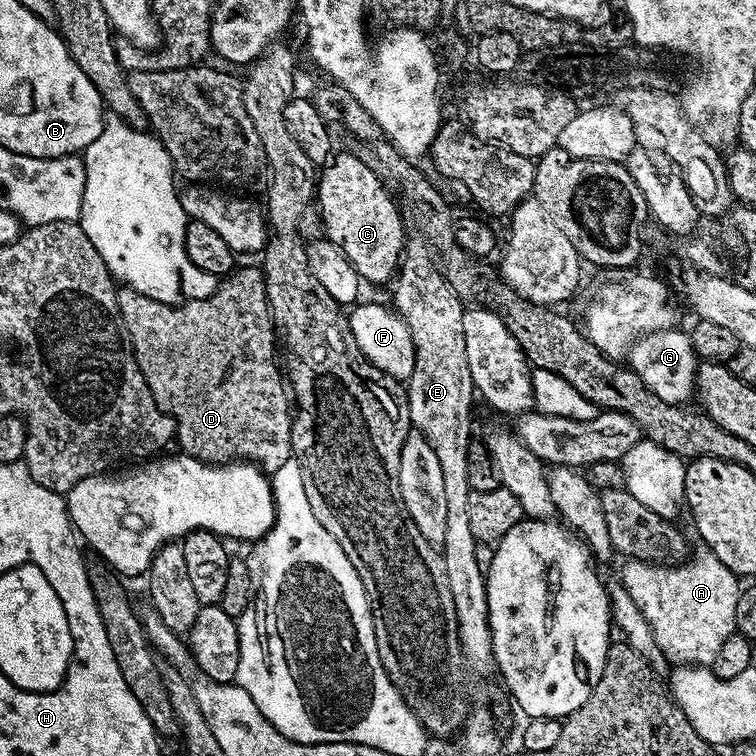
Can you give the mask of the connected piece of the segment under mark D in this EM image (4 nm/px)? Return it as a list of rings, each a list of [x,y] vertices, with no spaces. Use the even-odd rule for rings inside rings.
[[[259,267],[239,268],[217,287],[213,296],[204,300],[163,304],[127,286],[117,291],[116,297],[128,336],[132,339],[136,361],[150,386],[150,394],[154,394],[154,402],[176,423],[174,440],[177,445],[180,443],[179,451],[217,466],[251,462],[271,474],[282,466],[282,462],[293,459],[294,412],[281,365],[280,368],[276,365],[278,332],[268,308],[263,271]]]

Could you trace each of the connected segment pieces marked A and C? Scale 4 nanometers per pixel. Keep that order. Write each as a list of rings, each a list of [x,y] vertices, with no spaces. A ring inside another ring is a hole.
[[[701,550],[696,557],[694,556],[687,562],[671,566],[647,564],[644,560],[628,560],[625,568],[618,573],[618,579],[624,585],[626,594],[630,594],[630,598],[634,598],[634,602],[642,610],[660,653],[669,665],[672,663],[672,666],[712,665],[714,654],[718,654],[722,642],[726,642],[726,638],[730,638],[736,632],[734,610],[738,610],[741,581],[729,568],[722,566],[722,562],[713,552]]]
[[[333,155],[327,161],[328,173],[320,180],[318,211],[324,219],[327,239],[332,240],[346,254],[361,281],[384,284],[395,277],[402,259],[404,244],[399,217],[395,209],[376,189],[377,179],[360,165],[356,156]]]

